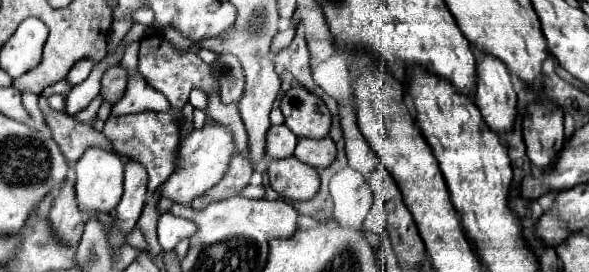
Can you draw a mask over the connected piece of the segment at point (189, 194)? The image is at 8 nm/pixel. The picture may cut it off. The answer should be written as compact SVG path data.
M220 121L208 123L202 131L192 131L180 147L182 167L168 177L168 183L164 183L162 187L162 197L170 197L176 203L184 203L184 205L192 203L192 199L196 199L198 195L204 195L208 189L212 189L222 181L234 151L236 151L234 135Z

